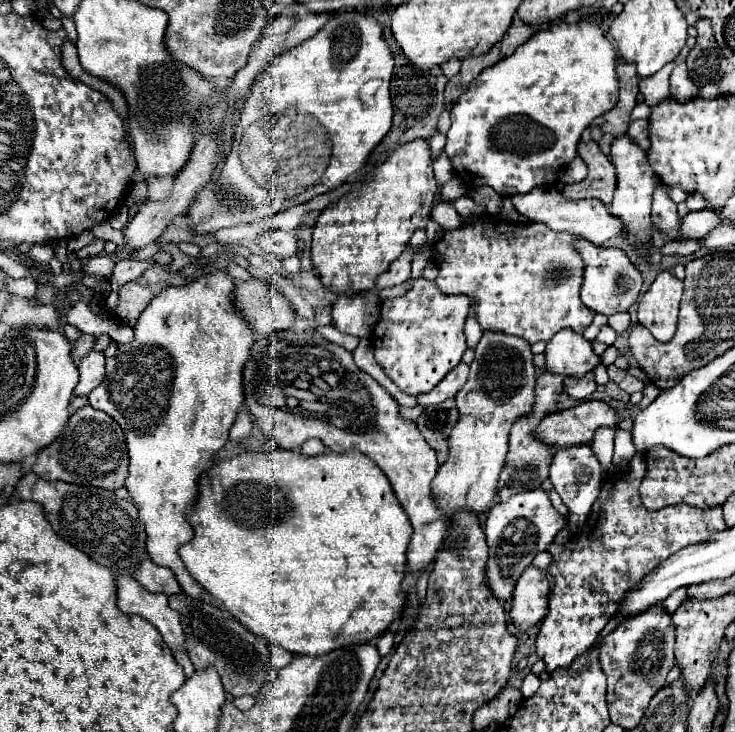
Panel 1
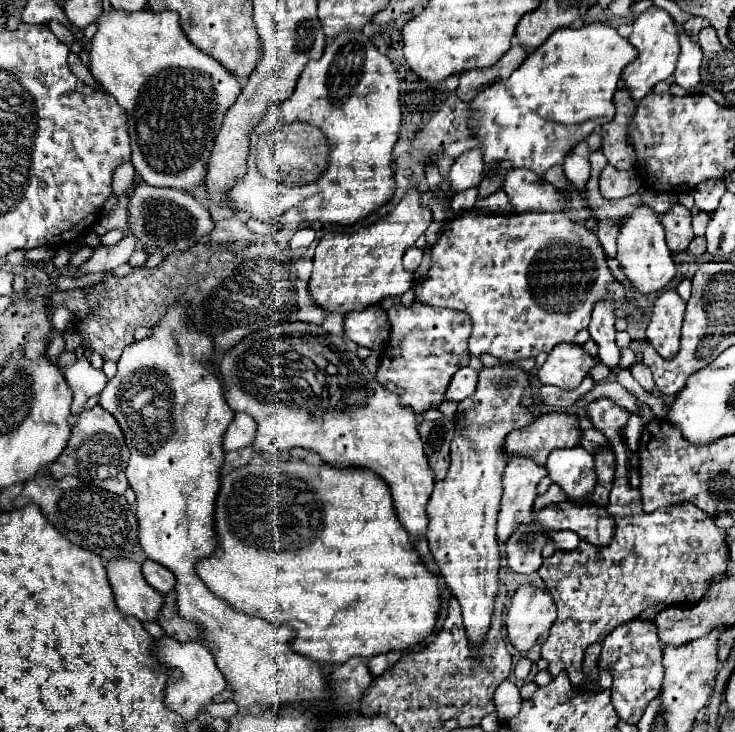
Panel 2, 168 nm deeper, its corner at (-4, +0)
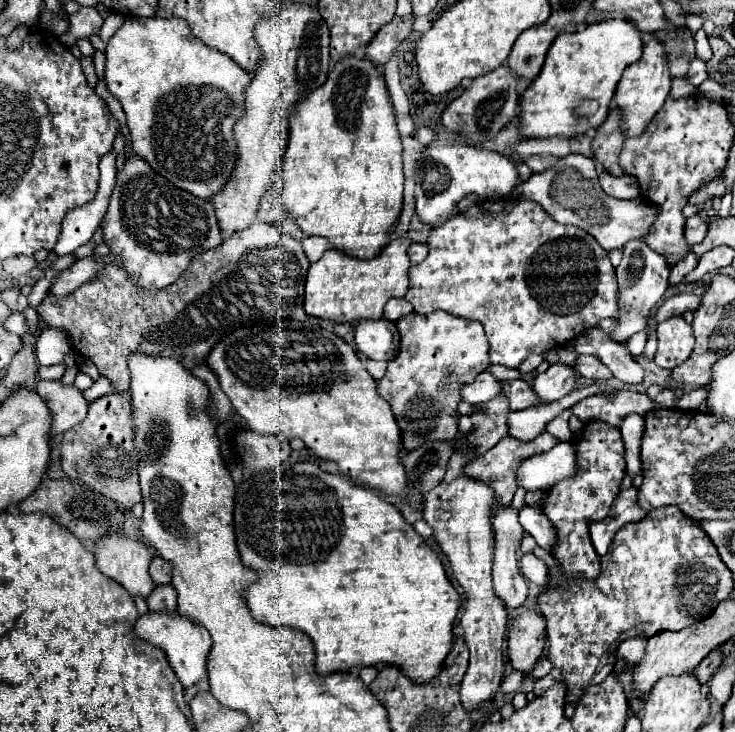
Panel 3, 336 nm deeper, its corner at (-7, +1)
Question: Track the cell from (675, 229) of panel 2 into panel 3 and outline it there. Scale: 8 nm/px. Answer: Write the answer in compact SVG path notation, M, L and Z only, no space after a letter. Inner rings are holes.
M690 216L686 220L686 228L684 228L684 236L686 236L688 244L690 246L700 244L708 234L708 226L710 226L710 220L702 220L700 216Z

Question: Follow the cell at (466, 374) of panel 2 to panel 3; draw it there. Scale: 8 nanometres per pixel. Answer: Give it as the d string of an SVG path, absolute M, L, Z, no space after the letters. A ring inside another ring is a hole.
M482 372L472 384L466 384L462 388L462 400L470 404L482 404L498 396L498 392L500 392L500 382L490 372Z

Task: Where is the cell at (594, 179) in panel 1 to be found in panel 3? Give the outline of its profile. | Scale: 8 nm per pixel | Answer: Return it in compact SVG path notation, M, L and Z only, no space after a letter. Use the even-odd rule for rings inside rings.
M602 172L600 174L600 186L612 198L620 198L620 200L636 200L636 198L640 198L638 180L634 176L628 176L628 174L610 176L608 172Z

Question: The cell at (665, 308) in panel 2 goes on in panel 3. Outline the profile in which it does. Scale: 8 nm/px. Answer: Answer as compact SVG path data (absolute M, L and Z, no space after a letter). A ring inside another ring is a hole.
M674 316L658 324L658 350L654 362L662 368L676 368L680 366L694 348L692 326L682 318Z

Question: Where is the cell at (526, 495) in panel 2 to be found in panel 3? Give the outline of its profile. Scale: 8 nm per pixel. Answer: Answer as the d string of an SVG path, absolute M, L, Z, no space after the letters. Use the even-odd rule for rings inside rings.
M500 506L498 512L492 516L492 526L494 526L494 540L496 540L494 568L492 568L494 590L496 590L496 596L504 602L506 610L516 610L526 602L526 594L528 594L528 584L520 574L518 560L516 560L516 550L520 548L520 542L524 538L524 530L518 524L518 510L512 510L510 506Z

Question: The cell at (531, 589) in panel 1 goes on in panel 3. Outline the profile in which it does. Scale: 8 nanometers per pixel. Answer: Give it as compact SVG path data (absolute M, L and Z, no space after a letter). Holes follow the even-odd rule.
M536 610L530 612L522 612L512 628L510 628L510 634L508 634L508 660L510 660L510 666L516 670L516 672L522 672L524 678L532 676L532 670L538 662L538 658L542 656L544 652L544 646L546 646L546 620L542 614L538 614Z

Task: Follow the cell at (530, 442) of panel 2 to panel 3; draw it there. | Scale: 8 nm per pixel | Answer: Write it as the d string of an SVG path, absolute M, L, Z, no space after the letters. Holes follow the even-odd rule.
M542 432L540 436L536 436L530 442L522 442L522 440L516 440L512 436L506 436L494 448L490 448L484 456L478 456L476 460L470 460L464 468L464 472L466 472L466 476L470 476L474 480L482 480L484 484L490 484L494 488L494 504L492 504L492 514L494 514L496 506L508 506L510 504L510 500L512 500L512 496L518 488L516 486L516 468L520 466L520 462L538 454L538 452L548 452L556 444L558 444L558 440L550 432Z

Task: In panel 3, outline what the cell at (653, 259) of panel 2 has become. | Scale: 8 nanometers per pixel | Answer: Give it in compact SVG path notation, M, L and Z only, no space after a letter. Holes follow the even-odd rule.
M644 240L628 242L622 252L624 256L620 266L616 268L616 276L618 276L618 304L620 308L624 308L624 312L620 312L614 318L616 328L610 332L610 338L618 344L624 344L632 334L640 330L646 330L654 306L660 302L660 298L668 288L668 276L670 276L670 266L666 264L666 258L650 250Z

